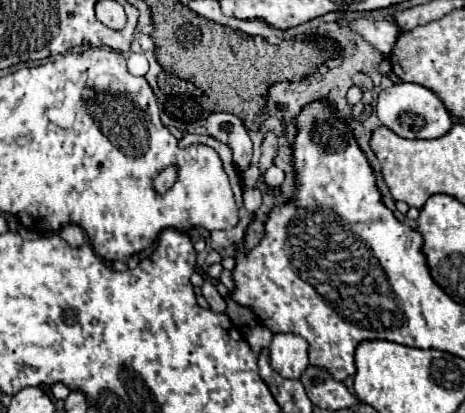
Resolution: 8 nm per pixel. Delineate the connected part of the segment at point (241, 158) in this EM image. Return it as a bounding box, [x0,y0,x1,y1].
[207,113,253,171]

